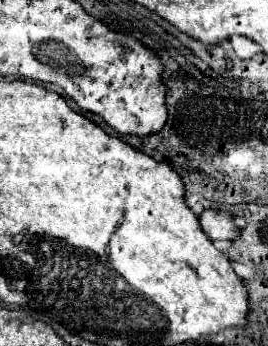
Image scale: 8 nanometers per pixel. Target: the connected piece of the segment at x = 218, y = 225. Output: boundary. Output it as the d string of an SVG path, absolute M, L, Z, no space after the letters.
M203 210L197 218L201 230L211 240L231 240L237 236L237 226L233 224L233 218L227 210Z

